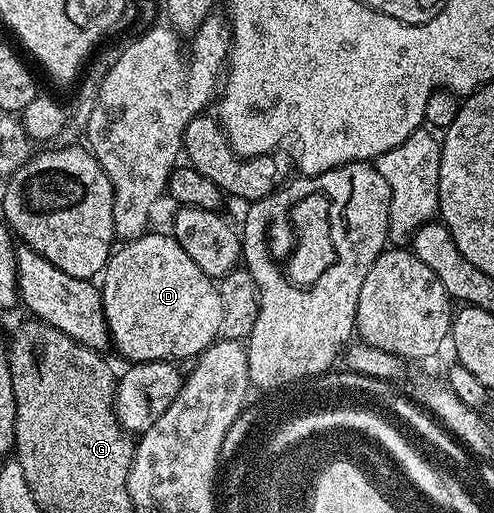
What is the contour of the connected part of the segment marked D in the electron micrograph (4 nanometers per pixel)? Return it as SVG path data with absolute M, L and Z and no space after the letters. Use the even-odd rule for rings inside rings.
M144 233L139 239L133 239L122 244L123 248L116 250L112 254L105 270L102 272L101 294L103 296L103 312L105 313L105 321L107 322L107 331L111 335L111 342L114 350L119 350L121 354L131 363L158 363L160 361L180 361L179 359L194 360L203 354L203 351L210 343L220 338L222 329L222 303L219 296L219 289L216 280L211 279L205 273L201 273L201 269L197 269L197 265L193 265L193 257L189 257L189 253L185 253L185 249L181 249L181 245L175 240L174 234L167 235L151 235L152 233Z

